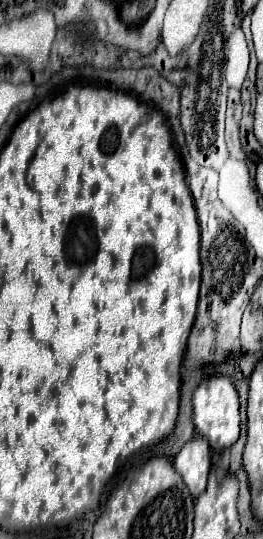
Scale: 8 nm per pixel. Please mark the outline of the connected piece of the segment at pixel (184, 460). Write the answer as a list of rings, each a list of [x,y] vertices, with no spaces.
[[[203,436],[191,438],[173,460],[175,470],[181,474],[193,496],[199,496],[207,486],[207,474],[211,468],[211,448]]]

